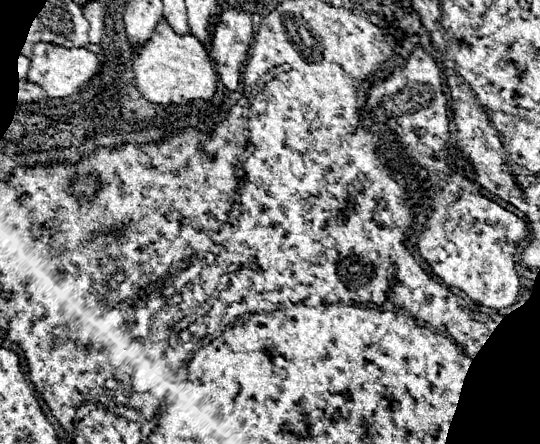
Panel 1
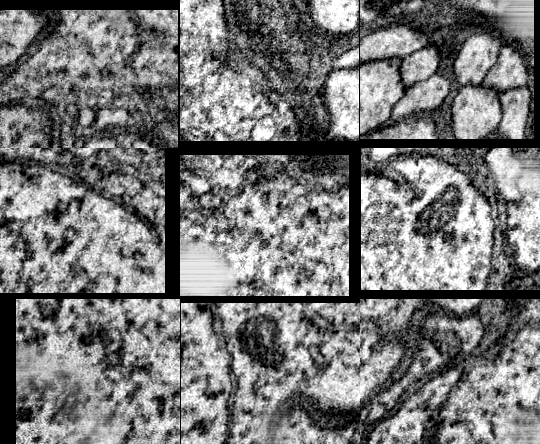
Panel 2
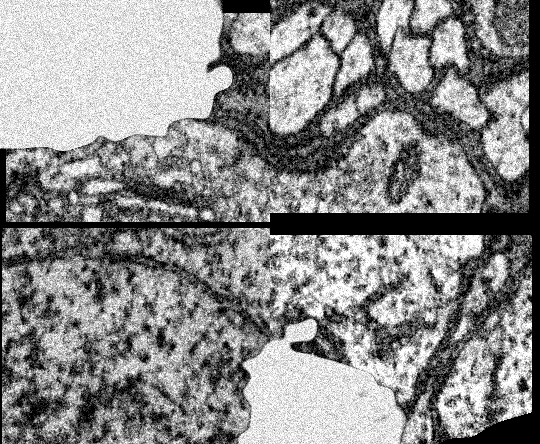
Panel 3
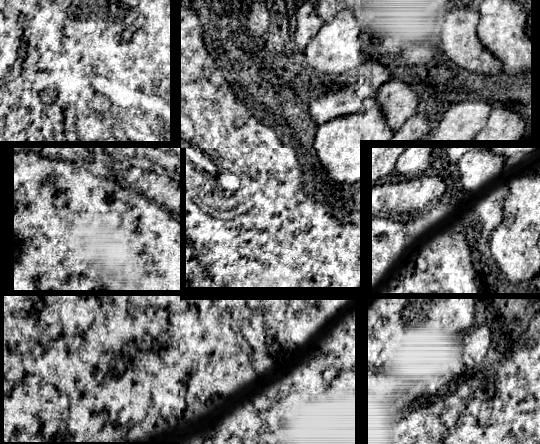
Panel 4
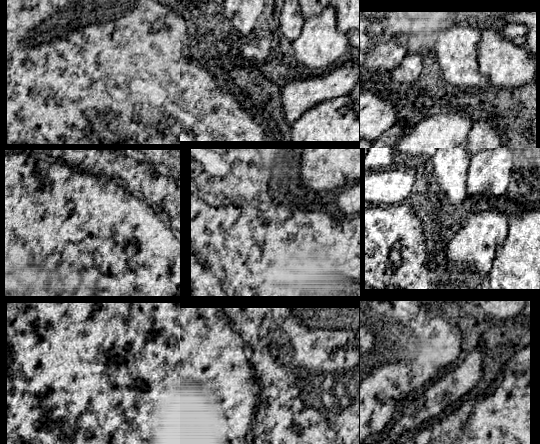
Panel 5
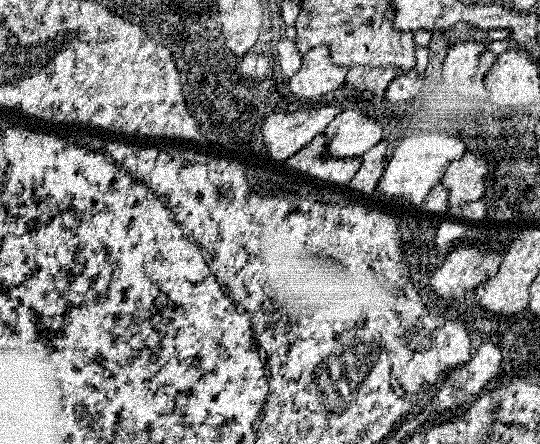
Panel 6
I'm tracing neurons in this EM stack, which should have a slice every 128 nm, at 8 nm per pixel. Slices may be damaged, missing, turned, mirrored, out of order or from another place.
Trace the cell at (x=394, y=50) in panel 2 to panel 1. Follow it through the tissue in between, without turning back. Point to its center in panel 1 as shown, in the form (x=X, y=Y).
(x=143, y=11)

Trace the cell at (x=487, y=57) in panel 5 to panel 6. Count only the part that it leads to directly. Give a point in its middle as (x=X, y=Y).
(x=514, y=82)

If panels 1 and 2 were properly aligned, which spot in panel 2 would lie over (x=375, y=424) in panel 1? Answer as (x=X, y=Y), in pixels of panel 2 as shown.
(x=126, y=400)

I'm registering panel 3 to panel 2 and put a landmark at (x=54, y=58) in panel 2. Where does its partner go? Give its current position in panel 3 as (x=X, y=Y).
(x=12, y=154)

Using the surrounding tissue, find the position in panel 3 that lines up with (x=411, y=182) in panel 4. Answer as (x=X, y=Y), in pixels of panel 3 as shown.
(x=347, y=117)

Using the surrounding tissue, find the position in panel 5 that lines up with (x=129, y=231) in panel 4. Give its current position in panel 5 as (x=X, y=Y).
(x=113, y=227)

